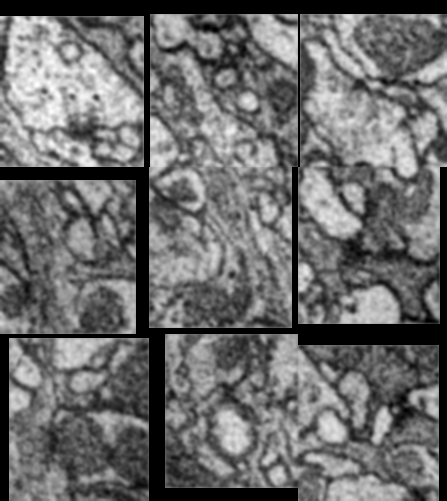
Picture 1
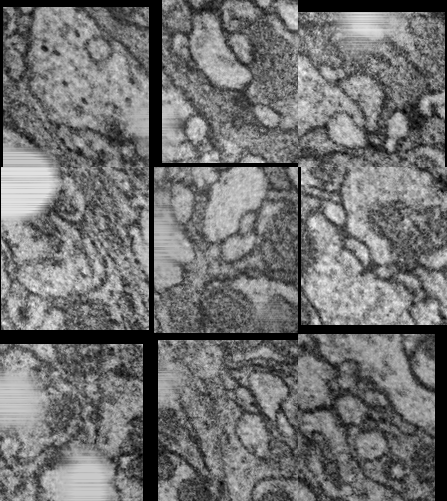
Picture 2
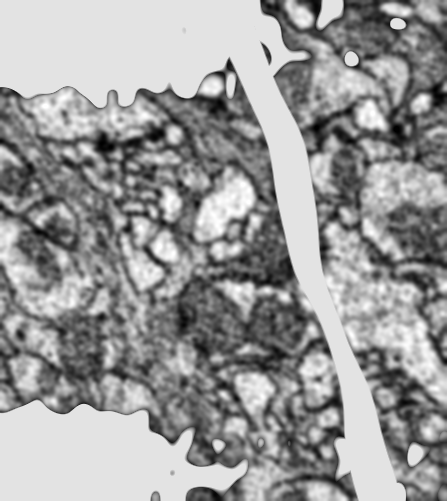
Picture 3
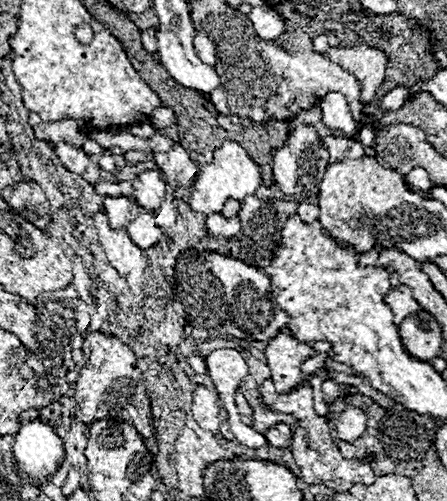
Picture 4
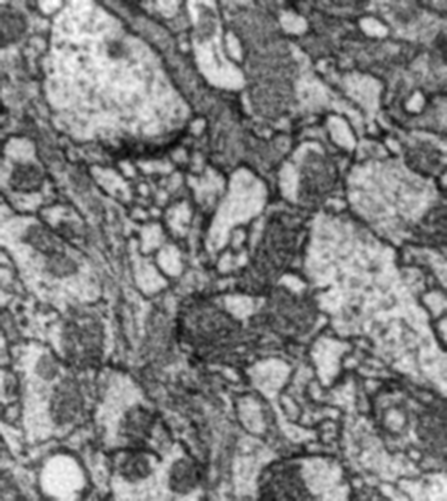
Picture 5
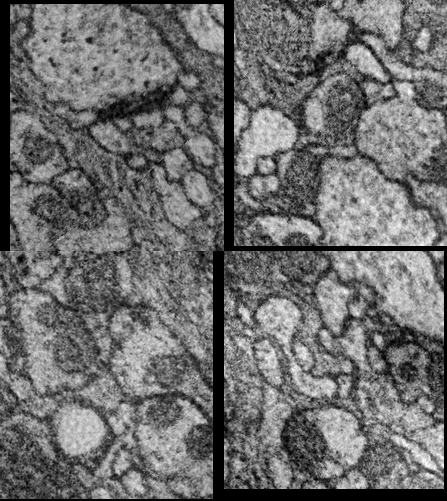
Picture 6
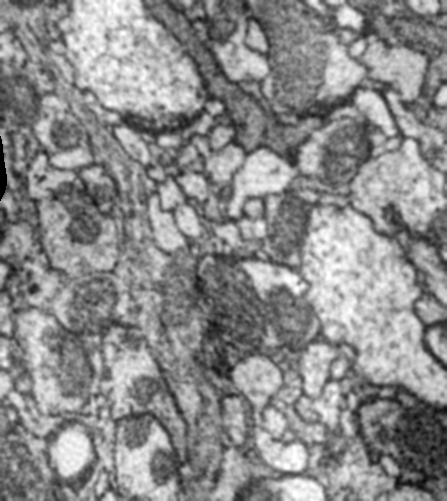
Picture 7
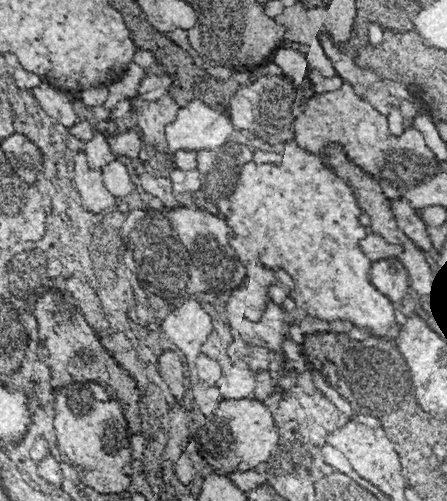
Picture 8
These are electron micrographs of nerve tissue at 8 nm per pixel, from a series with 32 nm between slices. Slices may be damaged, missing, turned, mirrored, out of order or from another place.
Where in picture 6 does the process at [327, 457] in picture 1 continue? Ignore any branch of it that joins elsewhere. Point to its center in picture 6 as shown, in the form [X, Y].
[374, 92]

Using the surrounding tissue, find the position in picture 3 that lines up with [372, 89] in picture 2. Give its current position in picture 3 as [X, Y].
[398, 71]

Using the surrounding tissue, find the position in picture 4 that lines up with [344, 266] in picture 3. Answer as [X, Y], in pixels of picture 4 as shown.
[303, 264]

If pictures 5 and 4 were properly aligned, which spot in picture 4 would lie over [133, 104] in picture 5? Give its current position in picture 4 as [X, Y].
[98, 87]

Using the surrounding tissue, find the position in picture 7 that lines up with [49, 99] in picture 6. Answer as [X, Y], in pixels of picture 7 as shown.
[79, 88]

